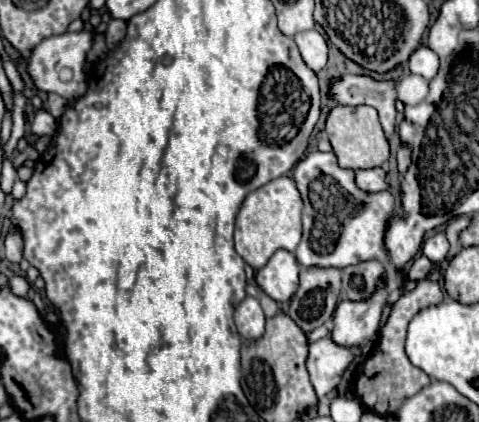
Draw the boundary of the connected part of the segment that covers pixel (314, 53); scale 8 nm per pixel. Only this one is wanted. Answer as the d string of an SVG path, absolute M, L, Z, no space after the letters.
M310 29L310 31L302 31L298 35L294 35L294 41L300 49L300 55L304 59L304 63L312 69L312 71L320 71L324 69L326 65L326 59L328 59L328 45L324 41L324 37Z

